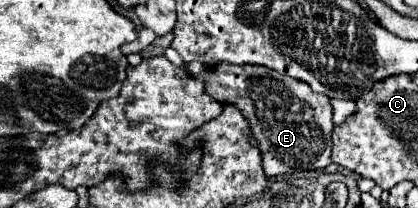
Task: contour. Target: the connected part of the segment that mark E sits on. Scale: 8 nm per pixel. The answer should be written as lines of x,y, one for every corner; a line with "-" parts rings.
219,63
211,73
205,73
205,91
219,103
231,103
243,113
259,141
267,177
325,169
331,163
331,103
329,97
313,93
307,83
281,77
263,65

